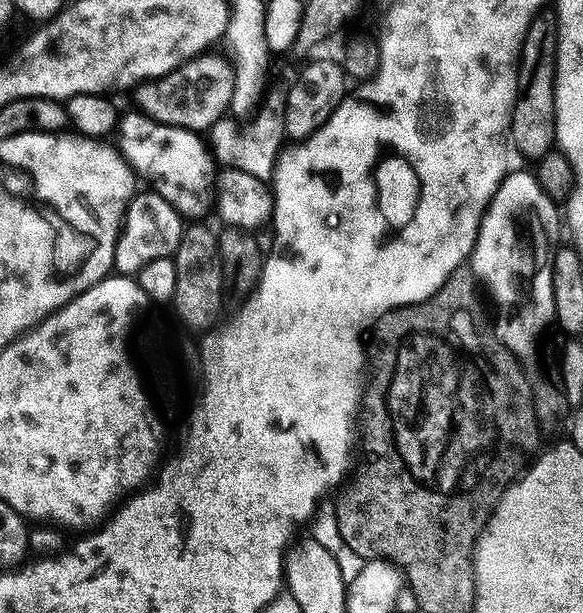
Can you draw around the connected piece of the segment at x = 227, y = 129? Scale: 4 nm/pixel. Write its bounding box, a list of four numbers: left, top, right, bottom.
[208,85,286,180]

